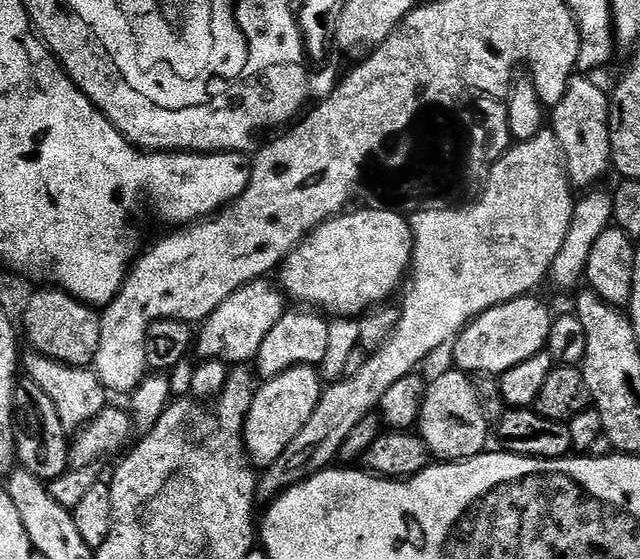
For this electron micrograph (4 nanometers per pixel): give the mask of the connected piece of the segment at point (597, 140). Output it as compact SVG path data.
M573 77L569 79L566 93L550 111L552 115L550 130L560 142L560 152L564 155L563 164L568 173L568 182L576 189L588 189L599 184L596 182L612 167L610 95L592 79L594 78Z

